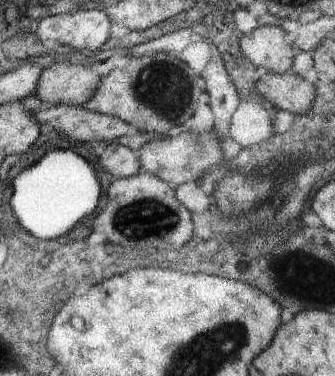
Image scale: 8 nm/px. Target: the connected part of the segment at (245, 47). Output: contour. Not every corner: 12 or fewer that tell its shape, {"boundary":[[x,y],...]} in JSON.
{"boundary":[[280,26],[241,35],[253,69],[289,73],[296,54]]}

